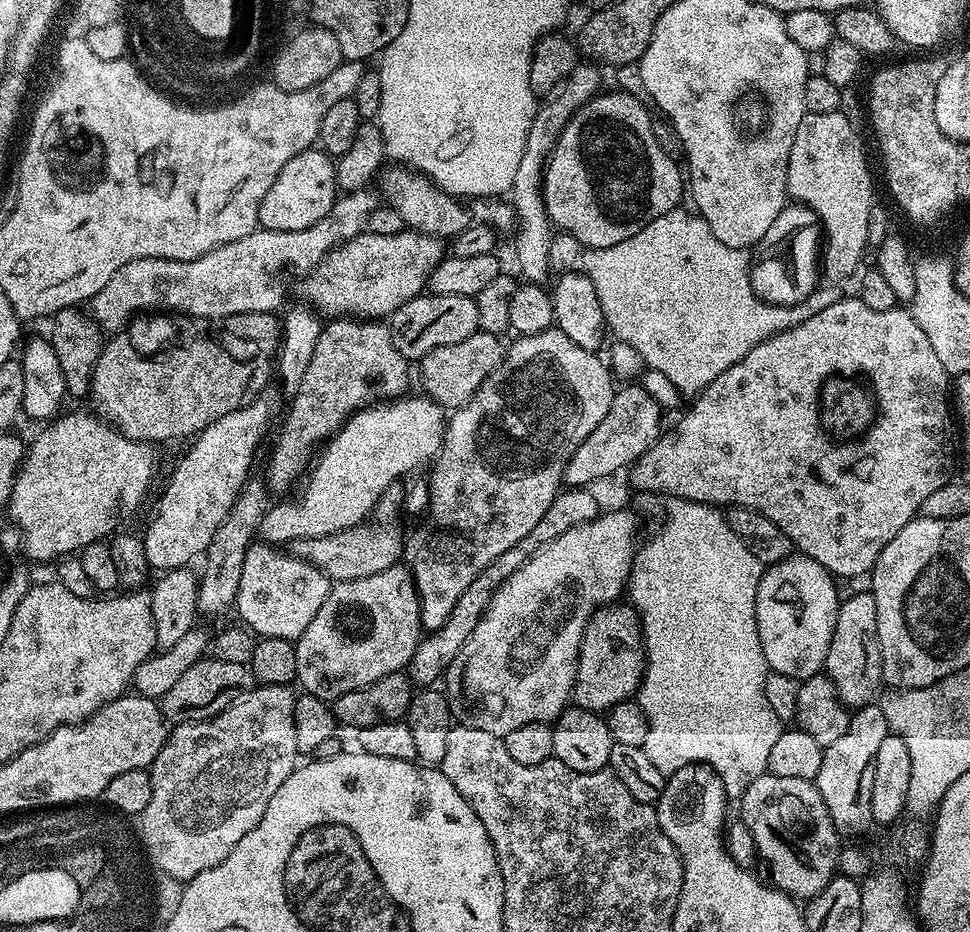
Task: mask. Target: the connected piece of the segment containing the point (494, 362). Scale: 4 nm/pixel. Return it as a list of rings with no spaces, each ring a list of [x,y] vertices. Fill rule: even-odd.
[[[483,330],[470,334],[466,342],[454,342],[454,346],[440,346],[432,350],[418,361],[420,368],[420,384],[423,395],[433,400],[445,410],[461,408],[485,380],[495,374],[504,360],[505,345],[500,345],[501,337],[494,332]]]

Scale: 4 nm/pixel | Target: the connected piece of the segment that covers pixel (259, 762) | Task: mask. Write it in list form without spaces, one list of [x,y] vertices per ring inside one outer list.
[[[269,684],[253,686],[217,716],[211,716],[209,720],[190,720],[186,724],[177,724],[169,731],[167,742],[162,746],[158,758],[154,758],[154,762],[150,765],[152,789],[150,790],[150,802],[146,805],[147,816],[144,818],[144,832],[152,856],[155,856],[156,861],[167,868],[168,872],[176,876],[197,876],[202,874],[202,870],[210,870],[210,866],[218,866],[218,862],[222,862],[222,858],[226,858],[226,854],[230,854],[230,850],[234,850],[234,846],[238,846],[238,842],[242,842],[242,838],[246,838],[246,834],[250,834],[250,830],[258,826],[262,814],[266,814],[266,806],[270,798],[274,798],[274,790],[278,790],[278,786],[286,782],[288,775],[296,771],[298,767],[298,759],[296,760],[298,738],[294,722],[296,696],[294,692],[291,692],[292,690],[288,686],[270,686]]]

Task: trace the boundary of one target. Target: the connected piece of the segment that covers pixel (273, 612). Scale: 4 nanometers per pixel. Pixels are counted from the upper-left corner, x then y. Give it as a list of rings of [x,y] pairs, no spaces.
[[[256,542],[244,559],[234,608],[240,611],[241,618],[245,620],[241,621],[257,637],[269,636],[295,642],[306,626],[314,622],[314,614],[322,610],[322,602],[326,602],[332,586],[333,581],[321,568],[314,567],[301,556],[293,556],[291,551],[275,544]]]

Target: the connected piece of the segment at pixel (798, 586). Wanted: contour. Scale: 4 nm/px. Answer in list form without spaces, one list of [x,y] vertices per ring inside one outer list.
[[[803,554],[790,555],[782,562],[765,567],[756,595],[756,625],[769,669],[797,678],[817,675],[818,670],[823,669],[824,653],[830,650],[830,638],[834,634],[832,621],[836,619],[841,602],[839,595],[832,596],[835,583],[832,573],[825,572],[823,566],[815,564],[814,558]]]

